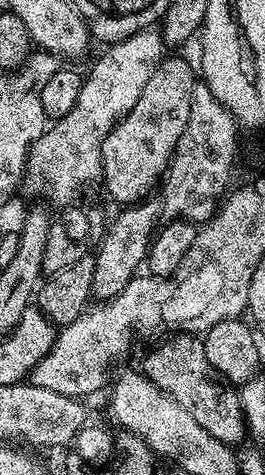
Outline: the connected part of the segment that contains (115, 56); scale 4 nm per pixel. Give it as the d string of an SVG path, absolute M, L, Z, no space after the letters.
M147 28L128 36L119 42L109 43L106 50L94 62L90 75L85 75L80 96L76 96L76 108L68 112L68 116L57 119L40 135L30 148L30 155L26 158L26 173L22 175L22 186L30 194L39 194L51 207L66 208L74 202L94 181L102 178L102 145L112 132L112 128L136 105L140 100L140 92L144 92L144 84L152 76L154 67L164 57L164 43L161 33L157 29Z

